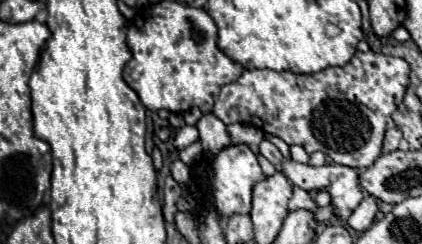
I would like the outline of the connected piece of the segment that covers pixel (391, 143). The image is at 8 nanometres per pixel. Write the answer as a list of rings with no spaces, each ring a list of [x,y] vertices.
[[[390,123],[390,125],[388,125],[388,129],[386,129],[386,137],[384,137],[384,149],[382,149],[382,151],[384,151],[384,153],[388,153],[388,151],[398,149],[400,139],[402,139],[400,129],[398,129],[394,123]]]

